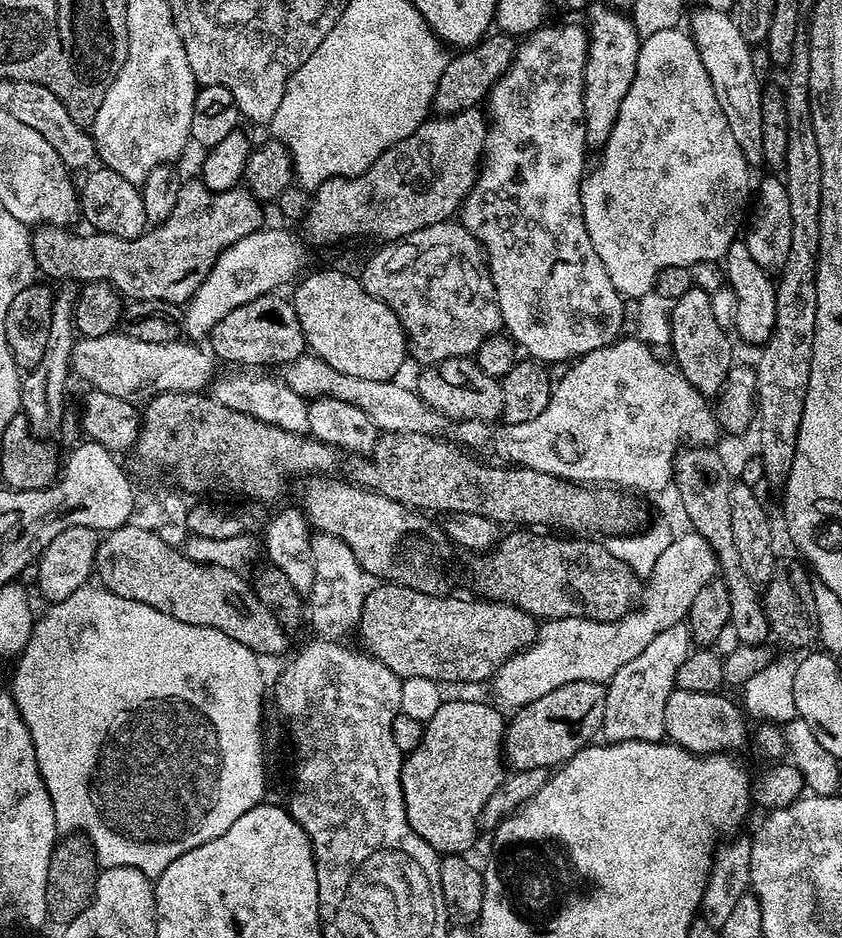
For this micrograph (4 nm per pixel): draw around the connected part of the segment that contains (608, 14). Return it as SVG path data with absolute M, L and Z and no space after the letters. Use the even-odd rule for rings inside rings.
M604 2L590 8L587 9L589 12L586 19L590 43L584 75L584 117L589 145L603 146L608 143L614 130L618 110L622 110L622 98L626 98L626 90L630 90L634 82L642 39L635 30L631 15L621 9L611 8Z

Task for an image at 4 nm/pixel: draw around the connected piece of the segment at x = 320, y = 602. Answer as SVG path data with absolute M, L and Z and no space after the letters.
M317 531L312 537L312 553L314 586L310 593L310 624L320 632L348 632L351 628L353 631L360 623L364 599L374 586L374 577L354 558L354 550L342 538Z

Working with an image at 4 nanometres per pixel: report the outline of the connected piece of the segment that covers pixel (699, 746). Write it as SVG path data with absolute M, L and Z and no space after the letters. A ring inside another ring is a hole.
M674 688L666 700L665 735L671 743L696 755L717 755L734 752L746 740L747 715L736 703L722 692L702 692Z

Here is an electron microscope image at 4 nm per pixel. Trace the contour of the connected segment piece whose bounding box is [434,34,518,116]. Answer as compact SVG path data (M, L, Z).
M489 34L479 44L467 50L457 51L457 56L453 55L449 59L436 87L435 111L453 116L456 112L483 105L498 78L502 78L502 74L506 74L506 70L512 64L517 47L517 41L507 34Z

